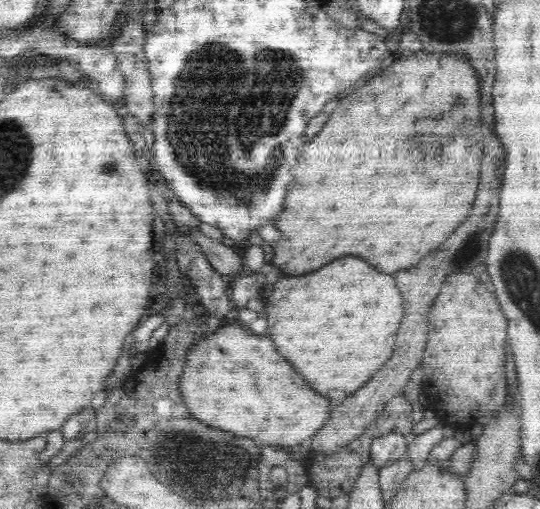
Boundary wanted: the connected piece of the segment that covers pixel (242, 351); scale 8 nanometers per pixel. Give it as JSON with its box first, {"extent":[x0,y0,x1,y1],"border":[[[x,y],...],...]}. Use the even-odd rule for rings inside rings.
{"extent":[178,319,332,450],"border":[[[231,319],[220,324],[211,336],[200,337],[200,341],[196,341],[192,349],[188,349],[178,391],[182,394],[189,413],[202,423],[232,431],[242,437],[260,439],[260,444],[290,450],[295,445],[307,443],[318,433],[316,429],[320,430],[326,425],[332,411],[330,401],[324,395],[314,395],[302,375],[298,375],[282,355],[278,355],[274,343],[268,337],[252,333]]]}

